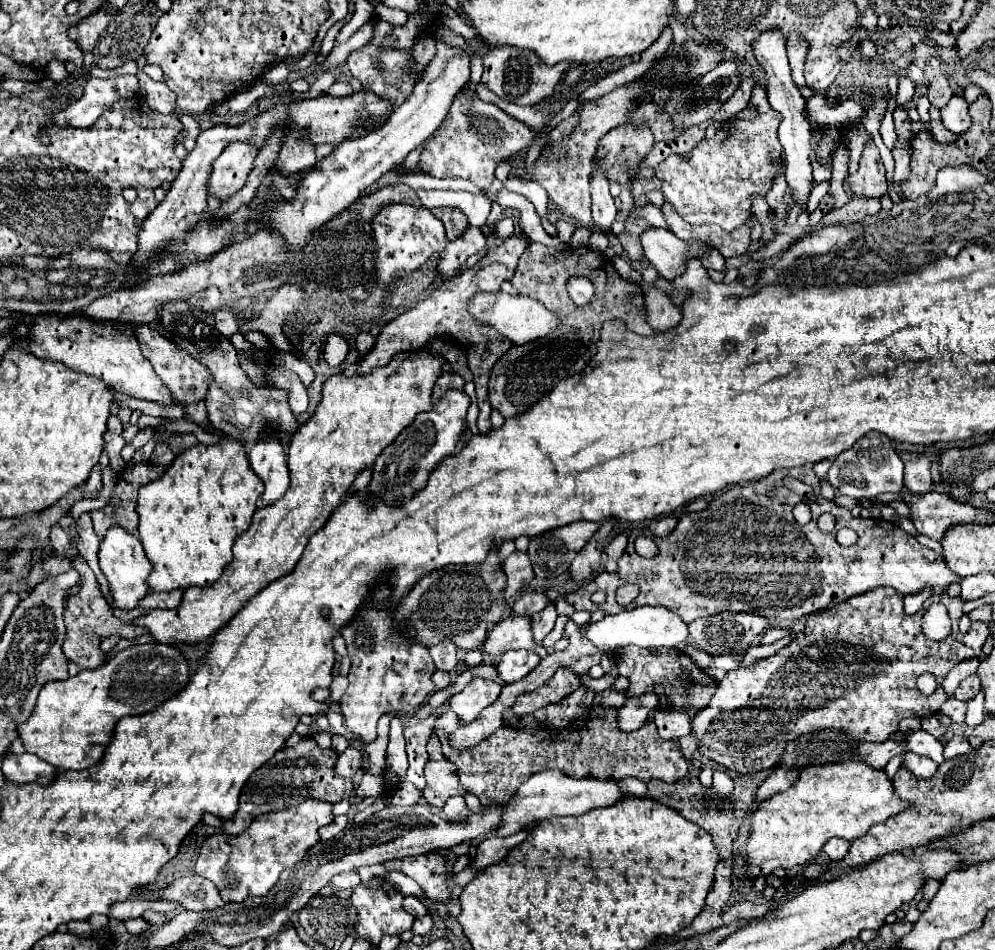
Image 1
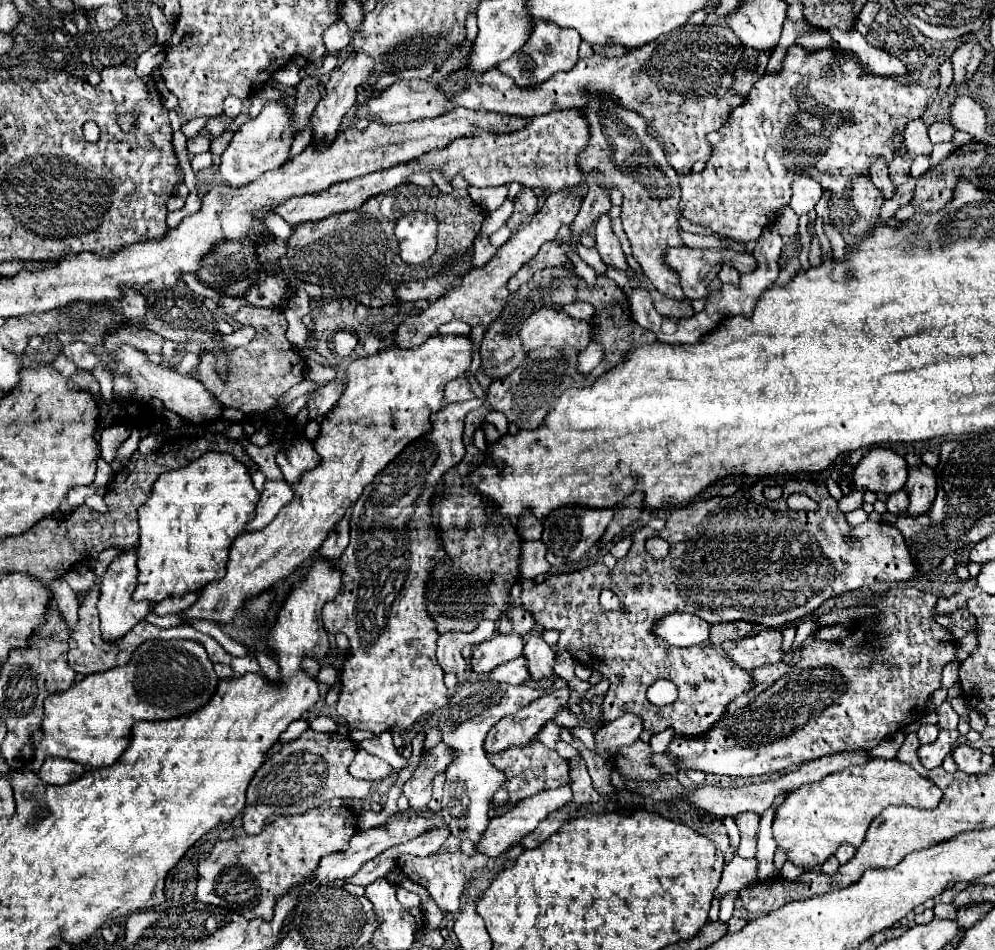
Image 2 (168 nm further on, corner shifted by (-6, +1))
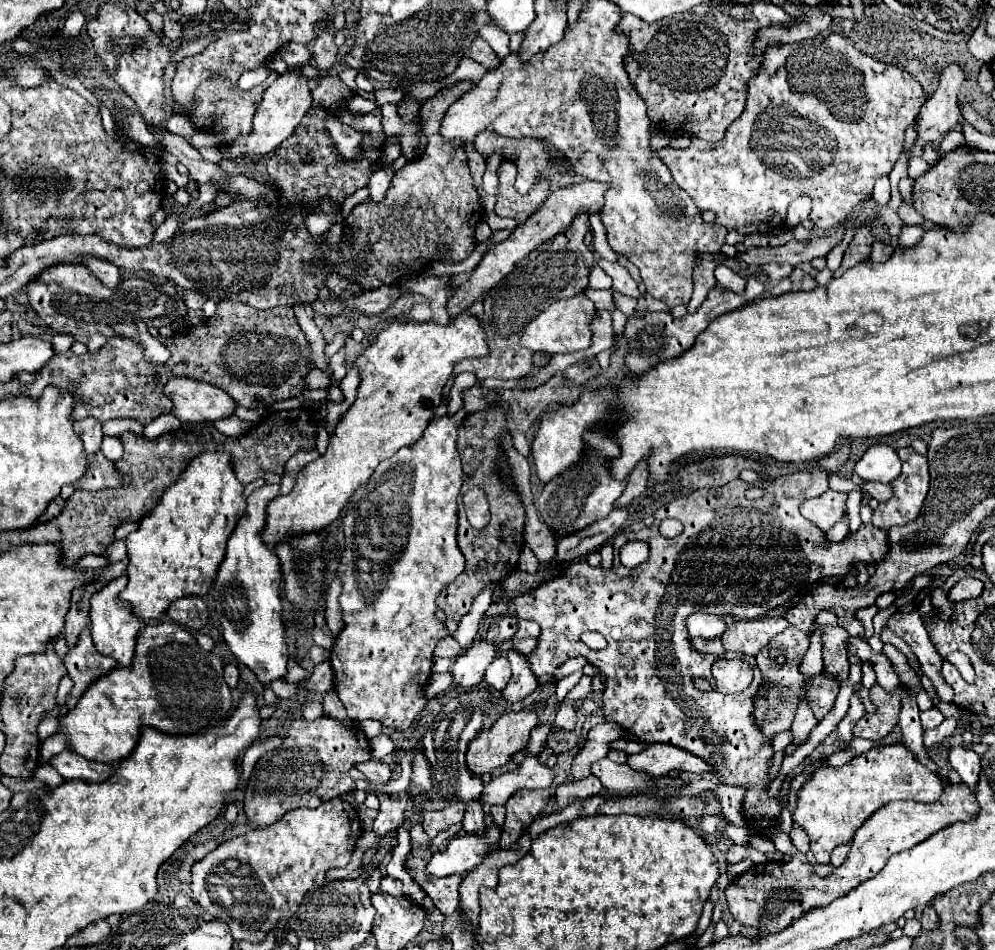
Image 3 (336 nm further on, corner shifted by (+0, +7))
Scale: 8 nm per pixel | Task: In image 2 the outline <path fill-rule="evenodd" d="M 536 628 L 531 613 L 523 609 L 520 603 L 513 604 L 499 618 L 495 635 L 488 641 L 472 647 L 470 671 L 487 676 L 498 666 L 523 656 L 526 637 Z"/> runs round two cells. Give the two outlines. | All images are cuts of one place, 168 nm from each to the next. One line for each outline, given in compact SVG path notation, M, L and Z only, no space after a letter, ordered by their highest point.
M520 603L513 604L506 609L498 622L498 632L502 634L512 633L527 637L536 628L534 617L523 609Z
M495 632L495 635L488 641L472 647L470 671L474 674L487 676L493 669L507 661L523 656L525 640L526 637L520 634Z

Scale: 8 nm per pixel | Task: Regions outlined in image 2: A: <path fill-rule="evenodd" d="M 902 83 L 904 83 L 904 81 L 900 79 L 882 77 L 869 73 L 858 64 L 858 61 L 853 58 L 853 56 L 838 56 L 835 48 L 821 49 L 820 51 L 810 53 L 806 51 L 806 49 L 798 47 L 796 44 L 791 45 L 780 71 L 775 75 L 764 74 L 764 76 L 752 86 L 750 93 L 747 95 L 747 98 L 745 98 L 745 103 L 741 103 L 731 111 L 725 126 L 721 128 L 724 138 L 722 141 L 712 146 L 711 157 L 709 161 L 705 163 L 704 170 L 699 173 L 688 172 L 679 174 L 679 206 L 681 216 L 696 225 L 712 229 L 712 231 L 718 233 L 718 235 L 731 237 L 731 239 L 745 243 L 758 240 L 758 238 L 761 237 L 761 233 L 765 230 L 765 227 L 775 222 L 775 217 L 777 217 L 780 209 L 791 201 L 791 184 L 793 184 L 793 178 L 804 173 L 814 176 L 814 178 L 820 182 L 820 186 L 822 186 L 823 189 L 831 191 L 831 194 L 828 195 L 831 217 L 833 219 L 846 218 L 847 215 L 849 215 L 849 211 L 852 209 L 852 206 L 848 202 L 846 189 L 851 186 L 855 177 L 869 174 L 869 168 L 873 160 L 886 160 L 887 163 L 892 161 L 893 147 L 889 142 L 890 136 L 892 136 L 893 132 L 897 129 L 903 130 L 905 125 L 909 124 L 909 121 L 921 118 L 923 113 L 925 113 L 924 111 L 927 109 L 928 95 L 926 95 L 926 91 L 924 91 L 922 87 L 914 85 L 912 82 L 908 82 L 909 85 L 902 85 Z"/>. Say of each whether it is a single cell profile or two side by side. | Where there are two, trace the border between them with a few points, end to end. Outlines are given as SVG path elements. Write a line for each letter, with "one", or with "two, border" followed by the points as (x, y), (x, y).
A: one

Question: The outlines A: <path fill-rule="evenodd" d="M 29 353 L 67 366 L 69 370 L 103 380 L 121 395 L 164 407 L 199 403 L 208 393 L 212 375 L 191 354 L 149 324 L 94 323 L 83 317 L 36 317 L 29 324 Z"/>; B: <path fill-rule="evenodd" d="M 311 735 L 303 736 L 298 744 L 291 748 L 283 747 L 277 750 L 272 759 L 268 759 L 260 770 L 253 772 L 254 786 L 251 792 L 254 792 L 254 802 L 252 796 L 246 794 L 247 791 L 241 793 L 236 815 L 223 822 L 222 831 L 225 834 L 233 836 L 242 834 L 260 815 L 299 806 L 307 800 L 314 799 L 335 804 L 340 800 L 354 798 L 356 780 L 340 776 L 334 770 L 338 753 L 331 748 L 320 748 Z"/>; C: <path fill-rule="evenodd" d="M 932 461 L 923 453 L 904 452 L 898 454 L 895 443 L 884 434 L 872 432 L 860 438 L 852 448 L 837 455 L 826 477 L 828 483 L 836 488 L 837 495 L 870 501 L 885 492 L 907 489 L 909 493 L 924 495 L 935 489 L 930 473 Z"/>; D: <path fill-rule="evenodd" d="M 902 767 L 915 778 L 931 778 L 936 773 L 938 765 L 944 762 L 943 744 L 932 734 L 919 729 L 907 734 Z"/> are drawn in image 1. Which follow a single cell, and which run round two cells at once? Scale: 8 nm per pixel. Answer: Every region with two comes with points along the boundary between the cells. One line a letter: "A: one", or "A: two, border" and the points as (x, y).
A: two, border (133, 325), (133, 333), (139, 350), (151, 364), (157, 376), (170, 390), (177, 404)
B: one
C: two, border (899, 454), (899, 458), (904, 466), (902, 470), (902, 483), (905, 488)
D: two, border (905, 752), (911, 751), (918, 755), (930, 757), (939, 764)

